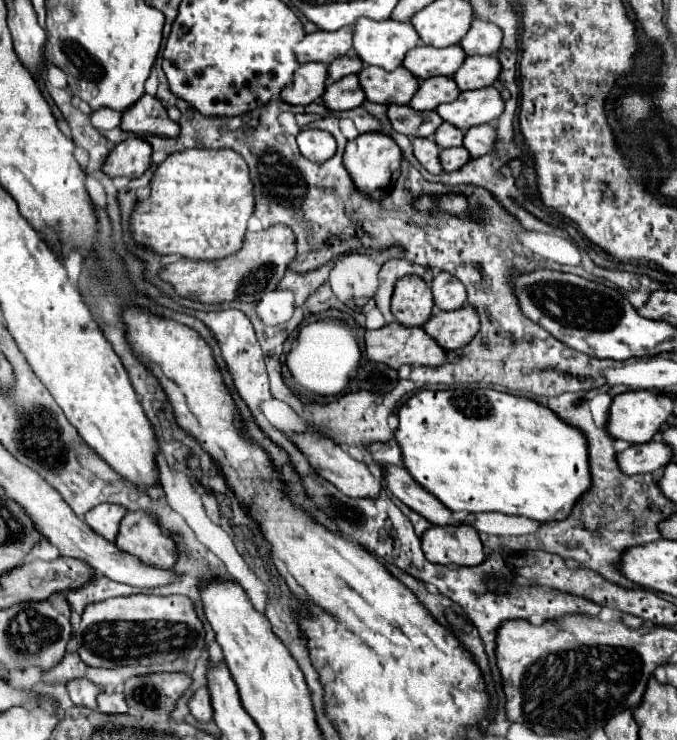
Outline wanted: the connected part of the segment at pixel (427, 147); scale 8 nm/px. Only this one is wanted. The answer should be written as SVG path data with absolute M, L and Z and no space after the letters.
M416 137L412 141L412 149L414 149L414 157L420 161L420 165L428 171L428 173L442 173L442 167L438 163L438 153L440 147L432 141L432 139L424 139L424 137Z

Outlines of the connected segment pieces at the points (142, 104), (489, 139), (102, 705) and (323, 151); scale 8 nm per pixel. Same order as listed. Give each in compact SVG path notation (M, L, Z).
M142 95L130 109L122 113L122 131L150 133L158 137L178 137L178 123L174 123L162 103L152 95Z
M478 125L470 127L462 139L462 145L470 151L470 157L486 155L494 149L496 143L496 131L492 125Z
M100 693L98 695L98 709L102 713L126 713L126 701L122 693Z
M304 129L298 135L300 153L312 163L324 163L336 153L336 141L330 133L320 129Z

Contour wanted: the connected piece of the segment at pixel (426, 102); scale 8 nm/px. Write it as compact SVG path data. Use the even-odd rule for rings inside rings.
M430 77L424 79L424 83L418 87L408 107L414 107L414 111L430 111L436 109L440 103L456 99L458 93L458 85L452 77Z

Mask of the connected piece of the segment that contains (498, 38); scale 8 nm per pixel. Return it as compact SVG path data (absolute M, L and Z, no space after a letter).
M474 19L460 45L466 55L496 55L502 43L502 31L488 21Z

